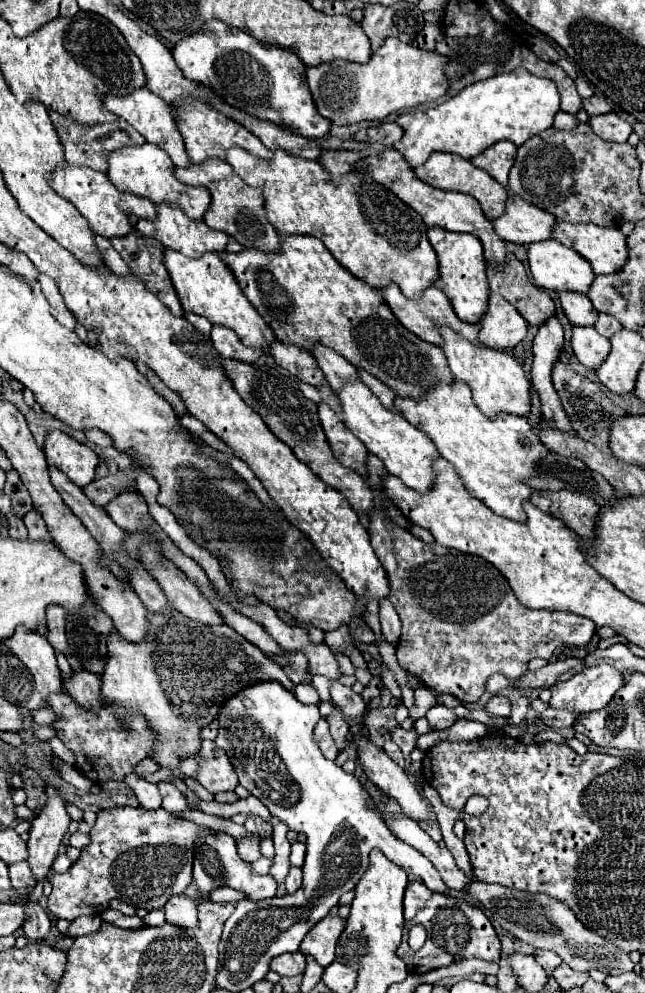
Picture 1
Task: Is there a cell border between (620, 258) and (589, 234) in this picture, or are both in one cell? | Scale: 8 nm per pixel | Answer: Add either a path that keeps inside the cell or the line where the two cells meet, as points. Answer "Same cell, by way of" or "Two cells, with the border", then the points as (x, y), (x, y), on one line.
Same cell, by way of (600, 245)

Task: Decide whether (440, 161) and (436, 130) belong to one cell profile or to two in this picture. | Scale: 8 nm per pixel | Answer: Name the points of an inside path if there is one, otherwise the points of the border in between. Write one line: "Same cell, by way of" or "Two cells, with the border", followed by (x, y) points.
Two cells, with the border (414, 169), (425, 164), (435, 152), (450, 152), (471, 161)

